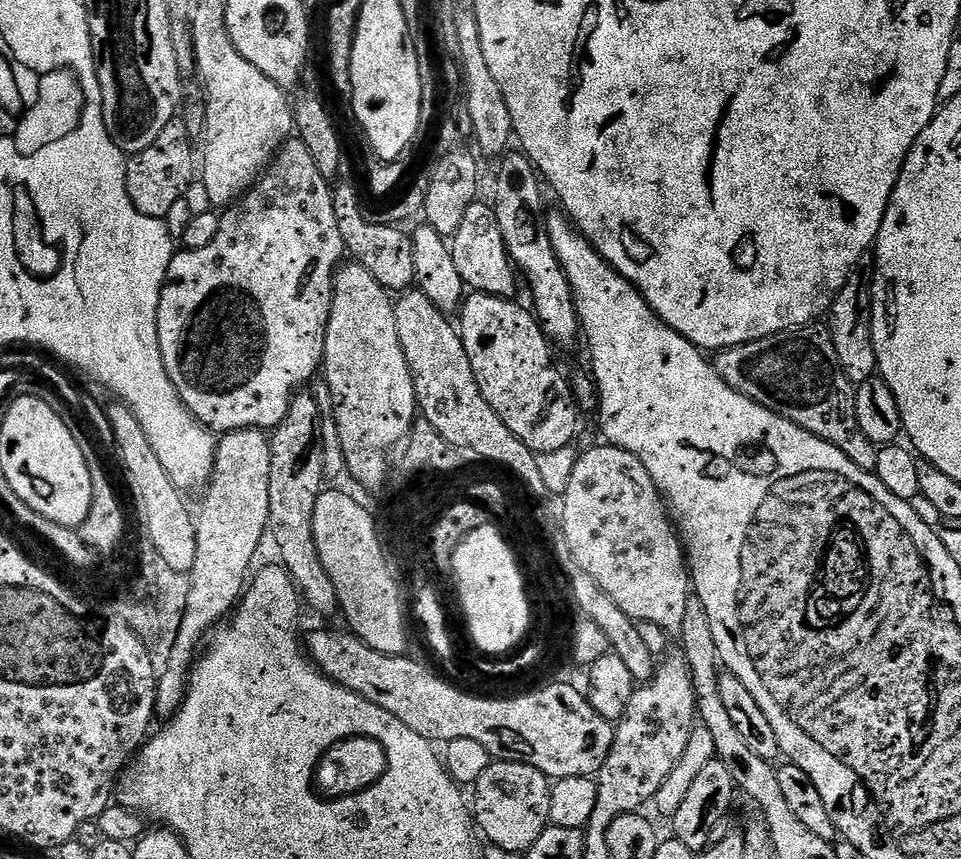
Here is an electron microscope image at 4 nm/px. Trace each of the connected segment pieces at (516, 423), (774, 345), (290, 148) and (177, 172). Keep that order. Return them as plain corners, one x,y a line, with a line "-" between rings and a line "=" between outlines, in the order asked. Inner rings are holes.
472,292
461,303
458,309
458,331
466,346
466,354
470,358
470,366
474,370
474,378
478,382
478,390
482,390
482,398
490,402
494,414
506,422
506,426
514,435
537,454
561,450
573,443
576,436
576,416
578,409
572,395
571,383
556,369
552,361
553,349
544,337
535,315
527,307
524,308
512,298
491,296
485,292
=
809,322
737,348
721,348
714,356
716,373
738,394
786,417
802,430
830,442
830,446
838,446
854,466
875,472
878,448
858,426
855,387
842,374
827,327
816,326
=
289,138
280,145
267,169
267,176
268,180
257,179
239,200
223,209
218,234
214,234
207,242
201,243
204,245
194,249
193,252
177,251
173,255
168,267
168,279
160,292
158,302
158,342
170,382
178,390
180,401
192,411
192,415
205,428
216,434
236,432
240,428
275,429
276,425
281,424
284,420
288,407
292,404
292,397
296,395
301,386
307,385
304,383
315,372
317,375
324,359
324,326
328,318
330,296
325,285
323,288
320,284
316,284
304,292
304,276
315,274
316,267
320,264
320,255
323,252
343,253
345,251
342,234
336,225
334,202
332,201
333,189
325,176
317,170
308,147
298,138
=
177,118
170,121
166,130
162,130
162,134
158,134
158,138
154,138
154,142
146,146
146,150
133,152
127,157
128,197
139,212
163,220
168,215
170,206
174,206
174,202
178,202
185,195
188,168
184,164
192,160
191,143
193,144
193,141
189,137
187,126
184,125
183,119

